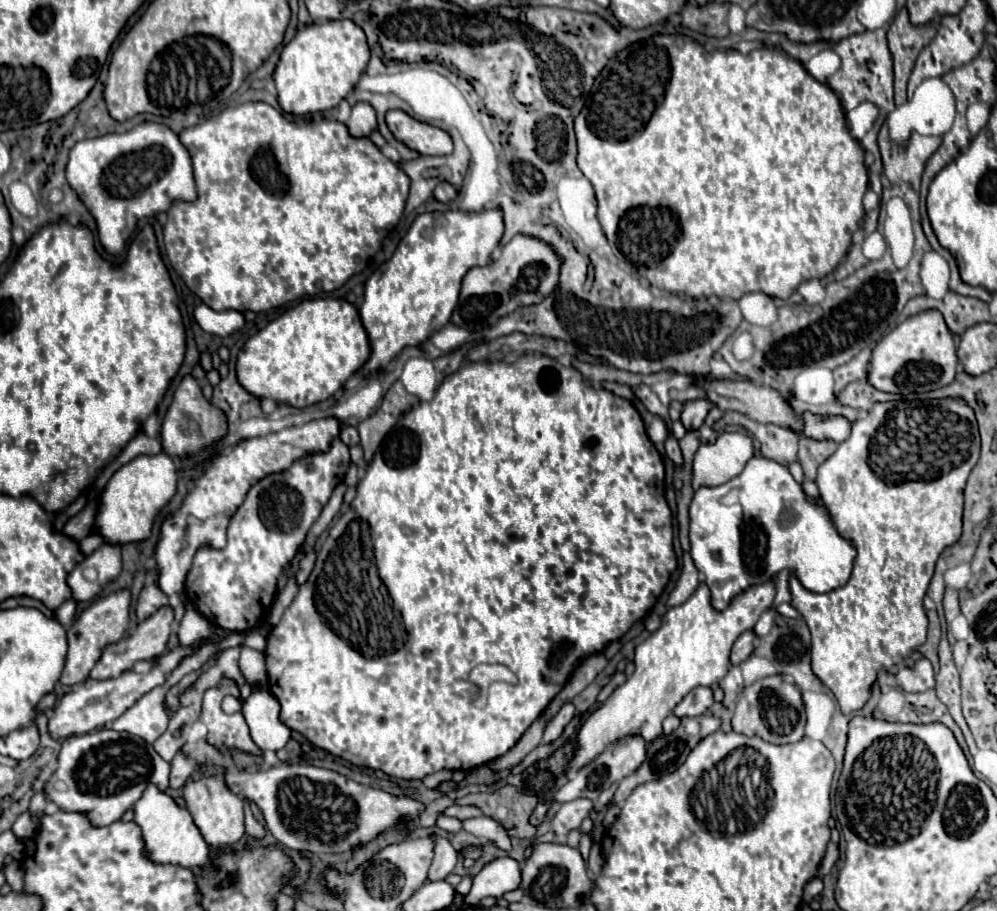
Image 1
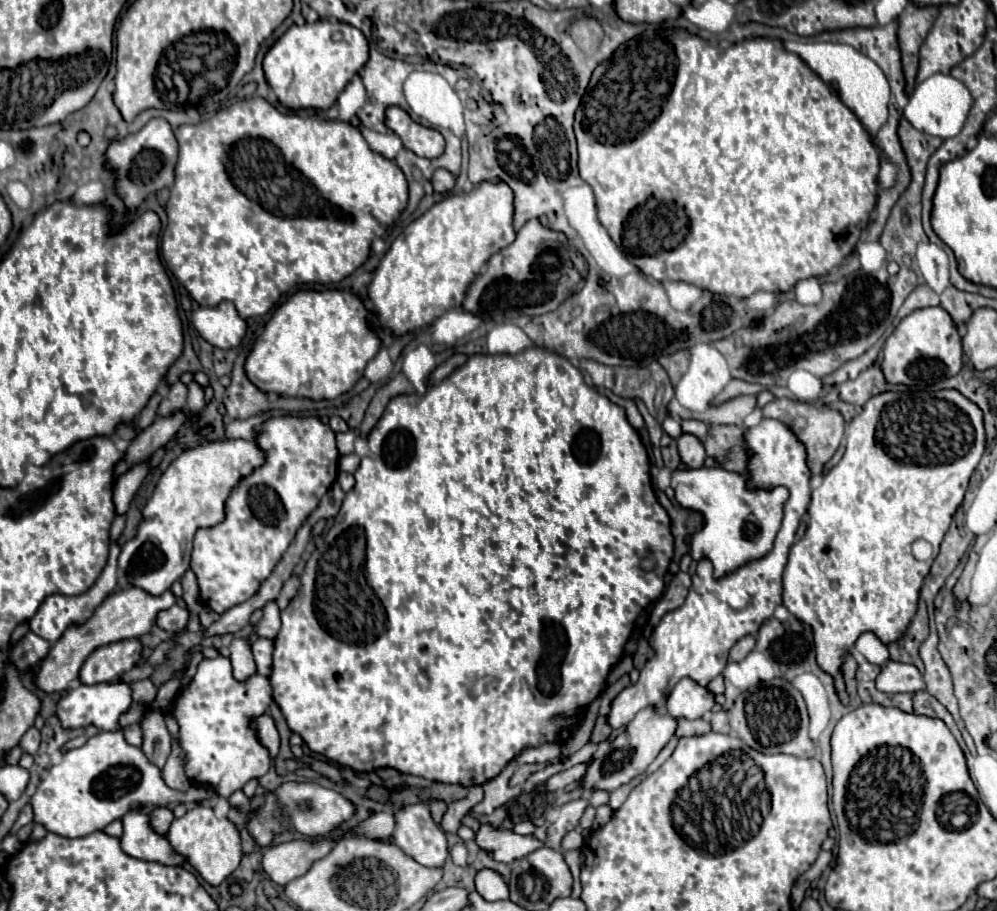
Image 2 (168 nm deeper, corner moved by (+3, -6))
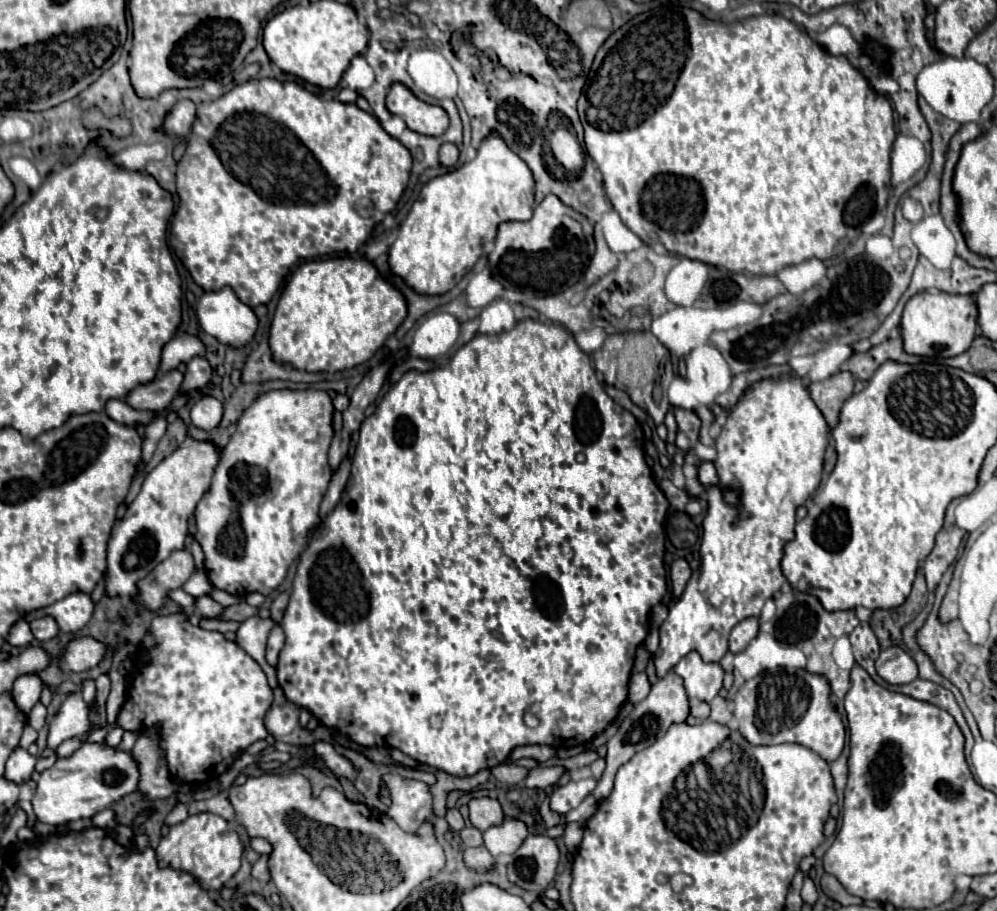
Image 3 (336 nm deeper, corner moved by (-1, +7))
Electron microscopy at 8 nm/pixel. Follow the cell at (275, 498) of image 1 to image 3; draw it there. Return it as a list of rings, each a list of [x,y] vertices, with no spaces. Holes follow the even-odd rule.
[[[270,391],[254,399],[236,423],[236,433],[222,449],[210,491],[196,507],[196,541],[204,551],[204,569],[210,583],[232,595],[274,591],[286,577],[290,563],[308,541],[308,531],[320,523],[318,507],[332,479],[328,447],[332,441],[334,405],[326,391]]]

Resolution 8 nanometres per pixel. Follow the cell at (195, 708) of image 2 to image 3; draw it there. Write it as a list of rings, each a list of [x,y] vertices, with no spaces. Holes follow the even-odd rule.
[[[184,615],[156,617],[150,633],[144,637],[150,661],[136,663],[128,697],[118,713],[118,723],[128,731],[140,731],[154,723],[162,725],[162,747],[166,751],[168,769],[176,781],[204,783],[222,775],[252,743],[266,739],[264,717],[272,707],[272,689],[262,667],[234,641],[226,641],[222,633],[204,631],[186,621]]]

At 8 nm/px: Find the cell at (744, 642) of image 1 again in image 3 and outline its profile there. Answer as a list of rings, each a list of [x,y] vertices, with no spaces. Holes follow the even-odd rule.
[[[756,617],[740,621],[730,633],[730,651],[732,653],[742,651],[756,635],[758,635],[758,619]]]

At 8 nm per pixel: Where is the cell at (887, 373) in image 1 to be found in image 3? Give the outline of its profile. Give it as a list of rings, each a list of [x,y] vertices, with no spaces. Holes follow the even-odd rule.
[[[944,291],[918,293],[906,303],[902,313],[902,321],[900,321],[902,347],[906,353],[920,355],[920,357],[962,355],[970,347],[976,335],[976,315],[978,315],[978,309],[972,297],[948,295]]]

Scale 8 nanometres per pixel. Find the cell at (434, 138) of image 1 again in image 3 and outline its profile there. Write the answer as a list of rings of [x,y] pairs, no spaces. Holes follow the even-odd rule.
[[[394,83],[390,87],[386,97],[386,107],[392,115],[402,117],[408,129],[416,133],[440,137],[448,129],[448,115],[442,107],[420,101],[418,97],[414,97],[414,93],[408,87],[400,83]]]

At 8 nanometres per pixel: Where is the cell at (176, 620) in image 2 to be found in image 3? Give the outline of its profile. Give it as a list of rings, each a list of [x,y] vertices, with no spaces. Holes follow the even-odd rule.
[[[202,595],[202,597],[196,597],[196,613],[200,613],[202,617],[218,617],[222,613],[222,605],[218,605],[212,597],[208,595]]]

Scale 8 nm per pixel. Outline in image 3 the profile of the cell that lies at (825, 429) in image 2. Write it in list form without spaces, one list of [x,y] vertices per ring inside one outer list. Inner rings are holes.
[[[838,373],[828,377],[826,381],[808,385],[808,393],[816,403],[816,407],[822,411],[830,429],[838,425],[838,413],[844,401],[852,395],[852,389],[854,389],[854,377],[850,373]]]

